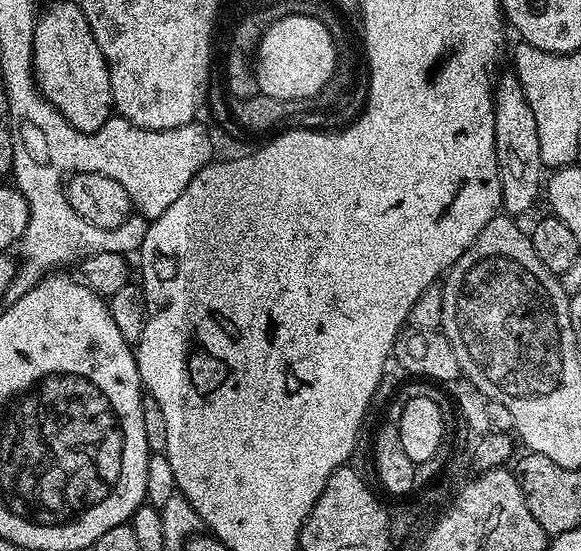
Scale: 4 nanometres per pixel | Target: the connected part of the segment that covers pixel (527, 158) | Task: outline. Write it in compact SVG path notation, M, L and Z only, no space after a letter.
M508 73L496 80L493 92L495 109L495 153L496 165L500 173L501 204L504 212L521 217L535 203L539 187L543 185L545 168L539 148L539 133L536 128L535 113L523 93L516 74Z

